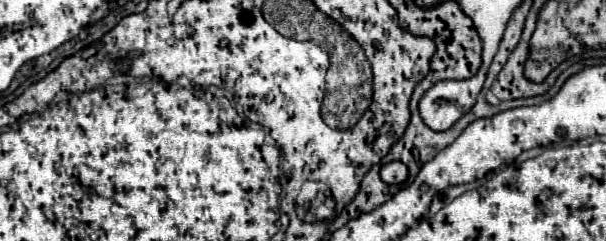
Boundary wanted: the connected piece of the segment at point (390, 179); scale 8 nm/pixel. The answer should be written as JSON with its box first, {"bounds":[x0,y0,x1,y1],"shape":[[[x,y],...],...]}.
{"bounds":[381,161,407,185],"shape":[[[393,161],[381,167],[381,179],[387,185],[401,185],[407,179],[407,167],[401,161]]]}

